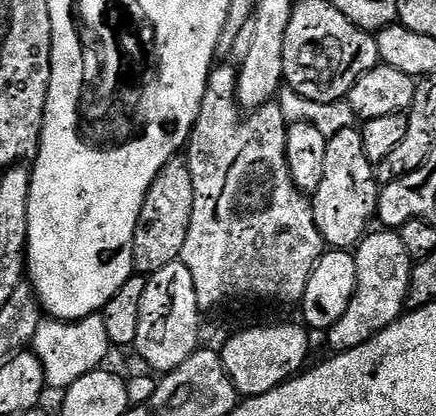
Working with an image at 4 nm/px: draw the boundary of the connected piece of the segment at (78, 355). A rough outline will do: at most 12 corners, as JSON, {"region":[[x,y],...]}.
{"region":[[101,314],[42,318],[31,344],[50,388],[69,389],[111,348]]}

